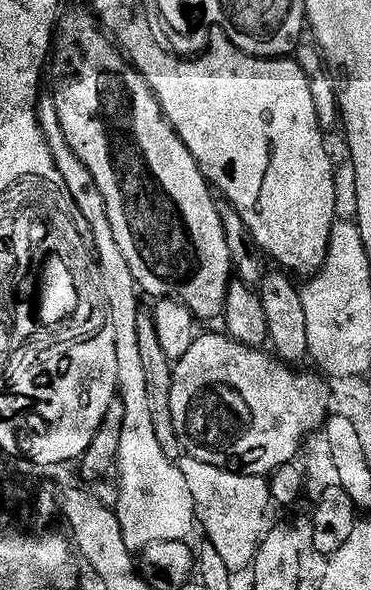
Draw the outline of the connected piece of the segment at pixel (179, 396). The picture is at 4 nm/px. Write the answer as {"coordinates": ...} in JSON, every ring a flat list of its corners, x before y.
{"coordinates":[[203,332,176,362,170,410,172,427,176,427,185,456,200,459,200,463,208,463,212,467,230,469,234,473,266,477,284,463,295,460,303,452,302,440,307,436,306,441,314,433,313,429,321,430,325,426,328,420,327,382,321,376,297,373,297,368,269,352,262,352,266,351,252,345,241,345,225,332]]}

